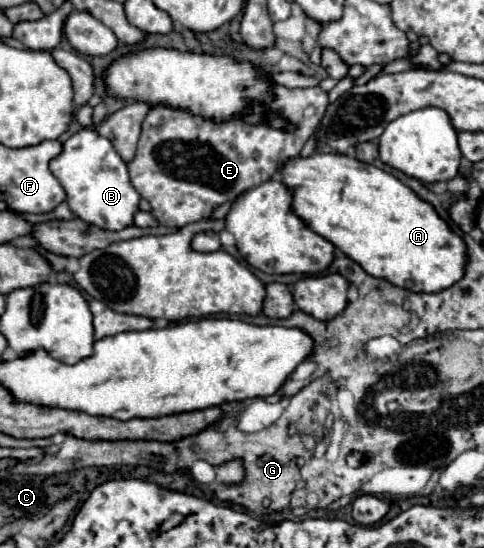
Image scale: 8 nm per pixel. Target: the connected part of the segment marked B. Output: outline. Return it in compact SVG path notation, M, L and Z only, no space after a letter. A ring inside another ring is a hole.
M82 128L66 138L62 142L62 152L50 160L50 172L62 184L66 204L78 218L106 230L122 230L132 224L132 218L138 212L140 194L130 182L124 160L118 156L110 140L98 136L96 130Z

